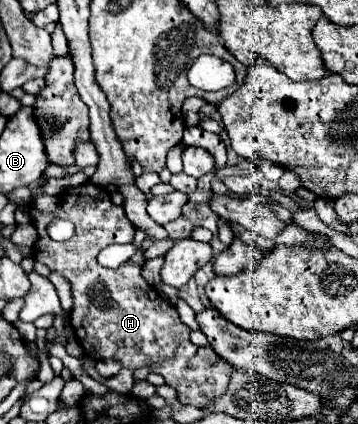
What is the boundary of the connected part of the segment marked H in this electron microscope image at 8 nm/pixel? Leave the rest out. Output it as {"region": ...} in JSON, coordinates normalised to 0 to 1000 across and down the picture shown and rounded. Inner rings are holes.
{"region":[[[240,427],[218,441],[184,446],[162,465],[156,498],[123,502],[84,493],[84,521],[106,545],[95,606],[134,634],[168,639],[201,667],[207,729],[196,733],[196,767],[207,771],[212,800],[246,842],[263,851],[324,847],[358,870],[425,861],[430,880],[453,884],[464,908],[492,917],[508,955],[570,960],[587,941],[631,927],[631,908],[654,866],[620,851],[587,818],[536,814],[531,781],[503,757],[497,733],[464,715],[391,649],[397,625],[408,620],[397,587],[385,587],[330,634],[296,634],[274,625],[268,601],[296,578],[369,573],[374,564],[374,531],[358,521],[346,493],[318,483],[302,465],[307,460],[296,446]],[[156,512],[190,517],[212,531],[212,550],[196,568],[156,573],[134,559],[128,531]]]}

